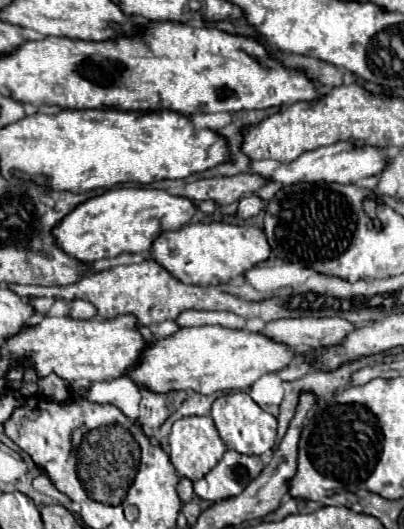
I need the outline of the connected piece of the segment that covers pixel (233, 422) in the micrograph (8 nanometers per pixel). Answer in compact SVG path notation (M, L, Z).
M246 392L224 394L214 400L212 406L212 420L220 432L228 450L236 450L240 454L264 454L274 448L276 442L276 418L264 412Z

